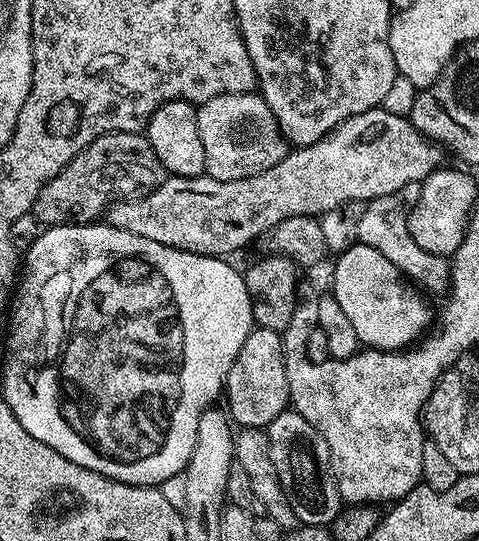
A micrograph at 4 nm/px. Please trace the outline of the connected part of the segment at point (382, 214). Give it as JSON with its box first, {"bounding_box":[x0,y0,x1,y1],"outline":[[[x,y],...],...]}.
{"bounding_box":[358,194,450,294],"outline":[[[400,194],[375,197],[364,206],[358,223],[359,241],[373,247],[375,251],[380,251],[389,263],[402,270],[408,280],[423,288],[428,294],[446,294],[450,286],[450,262],[444,257],[435,256],[417,247],[408,231],[409,207],[401,198]]]}

